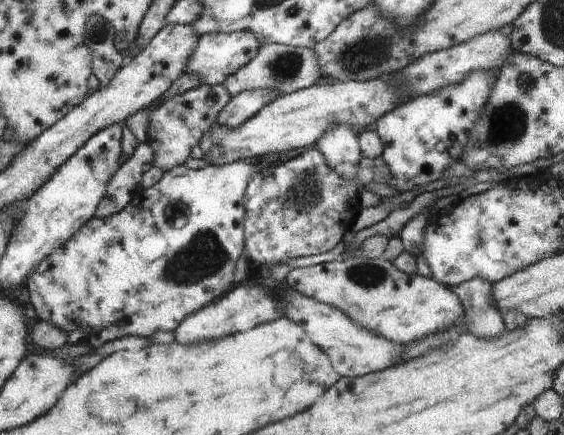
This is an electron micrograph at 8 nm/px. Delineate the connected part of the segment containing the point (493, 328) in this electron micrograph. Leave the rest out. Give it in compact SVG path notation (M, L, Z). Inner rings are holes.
M482 277L451 288L464 305L466 331L483 339L500 337L502 331L505 331L504 315L494 305L492 289L494 284Z

